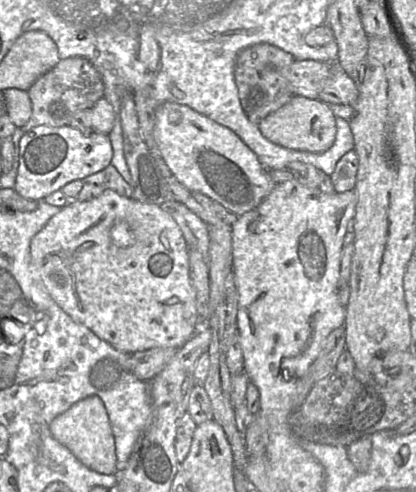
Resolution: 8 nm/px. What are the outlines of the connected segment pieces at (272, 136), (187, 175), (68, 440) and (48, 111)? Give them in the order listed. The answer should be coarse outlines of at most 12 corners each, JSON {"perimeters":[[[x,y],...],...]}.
{"perimeters":[[[293,96],[259,124],[286,149],[323,153],[336,117],[320,99]],[[160,104],[154,137],[180,184],[236,216],[275,187],[232,130]],[[100,397],[55,417],[52,436],[86,467],[117,474]],[[83,57],[60,59],[28,90],[21,127],[69,125],[104,97]]]}

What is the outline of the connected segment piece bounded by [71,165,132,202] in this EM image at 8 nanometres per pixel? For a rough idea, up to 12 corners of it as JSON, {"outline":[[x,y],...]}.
{"outline":[[115,167],[84,178],[75,200],[87,201],[107,190],[132,196],[131,186]]}

